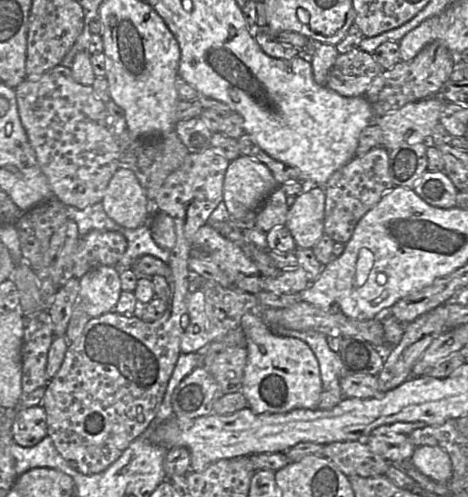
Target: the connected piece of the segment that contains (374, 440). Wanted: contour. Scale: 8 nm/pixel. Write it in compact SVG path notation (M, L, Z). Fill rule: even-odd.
M406 434L367 436L363 440L371 450L393 464L409 462L416 448Z

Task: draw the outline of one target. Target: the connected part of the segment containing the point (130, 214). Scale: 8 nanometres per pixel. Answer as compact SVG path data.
M124 166L111 178L102 204L114 222L128 229L147 224L155 212L134 172Z

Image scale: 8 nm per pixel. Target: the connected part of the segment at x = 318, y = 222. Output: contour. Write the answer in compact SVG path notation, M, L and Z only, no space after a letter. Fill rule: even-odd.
M308 185L289 207L285 225L297 248L312 248L324 235L325 200L323 186Z

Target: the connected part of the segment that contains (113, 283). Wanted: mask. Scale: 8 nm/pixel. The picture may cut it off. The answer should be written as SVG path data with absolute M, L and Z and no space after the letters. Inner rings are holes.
M100 266L88 271L80 279L78 301L90 318L114 310L123 291L120 270L118 267Z

